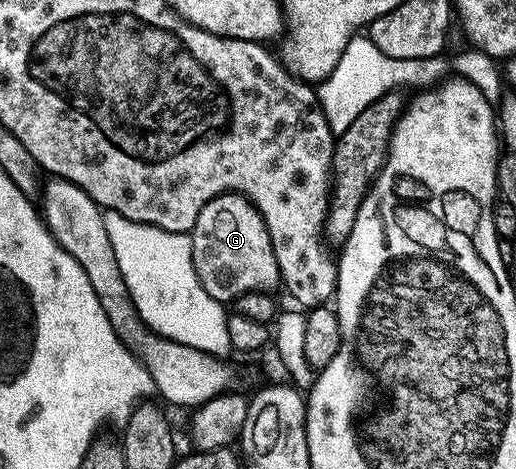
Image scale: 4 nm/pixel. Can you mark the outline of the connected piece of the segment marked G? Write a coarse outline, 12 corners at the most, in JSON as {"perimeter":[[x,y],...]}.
{"perimeter":[[223,193],[189,236],[214,301],[280,288],[255,202]]}

